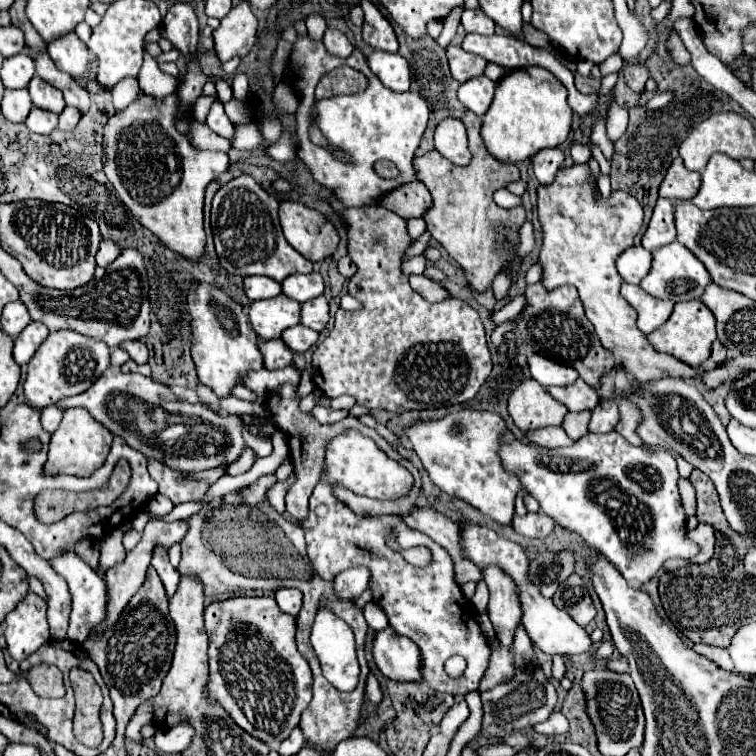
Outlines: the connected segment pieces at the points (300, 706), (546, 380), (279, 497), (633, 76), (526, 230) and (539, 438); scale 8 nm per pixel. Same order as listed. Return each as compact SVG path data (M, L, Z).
M238 596L208 604L204 610L204 626L210 642L210 696L226 708L242 730L276 748L284 738L290 736L292 728L298 726L300 714L312 698L312 672L308 662L296 650L294 642L294 616L280 612L276 600L270 596Z
M530 354L528 366L532 378L542 386L570 386L578 380L578 372L574 368L548 360L540 354Z
M292 472L286 480L278 480L272 488L270 488L270 494L266 496L268 498L268 502L270 502L270 506L276 510L276 512L284 512L284 496L286 496L286 492L288 492L288 488L292 486L296 482L296 474Z
M628 66L624 70L626 74L626 84L630 90L634 92L642 92L644 90L644 84L648 80L648 70L646 68L640 68L640 66Z
M524 222L524 226L520 228L520 246L518 246L516 254L524 258L534 246L536 246L536 240L534 240L534 226L532 226L532 222Z
M548 426L548 428L538 428L526 434L528 442L544 446L544 448L560 448L560 446L570 446L572 440L566 436L562 426Z

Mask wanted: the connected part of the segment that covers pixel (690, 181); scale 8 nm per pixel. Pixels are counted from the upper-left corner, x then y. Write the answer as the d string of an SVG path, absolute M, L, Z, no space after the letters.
M676 158L670 164L666 178L660 186L660 196L670 200L690 200L696 196L698 188L700 188L700 174L686 170L682 160Z

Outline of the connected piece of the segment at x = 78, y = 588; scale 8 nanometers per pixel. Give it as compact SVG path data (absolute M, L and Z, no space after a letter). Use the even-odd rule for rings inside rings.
M66 546L58 558L50 560L50 566L54 568L56 574L60 574L70 590L72 596L72 614L70 614L70 628L68 628L68 636L66 640L70 642L84 642L88 632L104 620L106 616L106 582L74 552L72 546Z

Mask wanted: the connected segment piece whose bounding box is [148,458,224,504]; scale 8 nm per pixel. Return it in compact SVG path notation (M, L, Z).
M150 458L148 472L158 482L160 492L164 496L168 496L174 504L180 504L180 502L190 502L190 500L202 498L204 492L208 490L208 486L224 474L224 468L204 470L204 472L196 472L190 476L180 476L178 472L166 468L160 460Z

